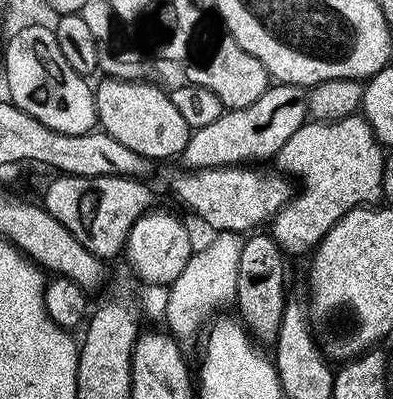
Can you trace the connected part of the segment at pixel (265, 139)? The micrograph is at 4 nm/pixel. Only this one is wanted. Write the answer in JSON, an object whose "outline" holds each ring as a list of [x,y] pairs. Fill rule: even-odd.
{"outline":[[[271,83],[266,92],[260,94],[260,98],[256,98],[256,102],[252,102],[252,106],[227,108],[222,111],[220,118],[216,118],[216,122],[210,123],[209,126],[193,129],[182,151],[181,163],[186,163],[183,165],[187,169],[197,170],[199,168],[254,166],[259,163],[257,160],[273,161],[278,155],[280,146],[284,146],[284,142],[288,142],[288,138],[292,138],[292,134],[296,134],[296,130],[300,130],[300,126],[307,123],[306,94],[307,89],[296,84]]]}

